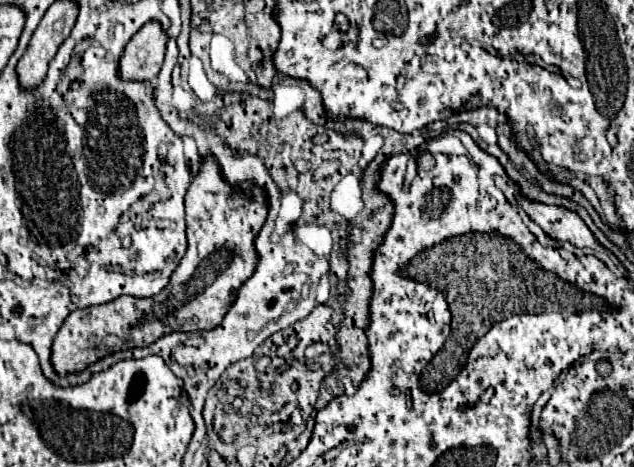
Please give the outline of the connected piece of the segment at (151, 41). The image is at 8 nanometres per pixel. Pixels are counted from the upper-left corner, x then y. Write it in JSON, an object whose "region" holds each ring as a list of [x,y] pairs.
{"region":[[[157,22],[145,24],[125,46],[119,60],[119,78],[131,82],[149,82],[153,80],[165,58],[167,34]]]}

